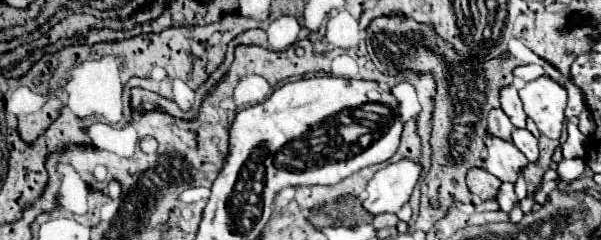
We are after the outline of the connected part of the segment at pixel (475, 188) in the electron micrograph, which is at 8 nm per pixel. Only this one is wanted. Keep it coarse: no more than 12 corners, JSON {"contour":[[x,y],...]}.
{"contour":[[482,168],[468,170],[468,188],[480,200],[496,198],[500,180]]}

